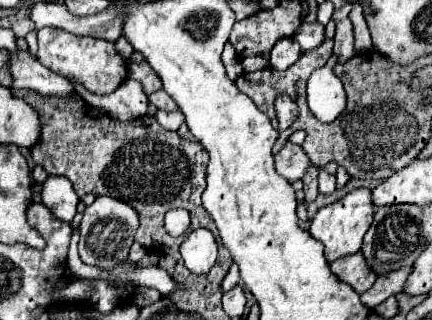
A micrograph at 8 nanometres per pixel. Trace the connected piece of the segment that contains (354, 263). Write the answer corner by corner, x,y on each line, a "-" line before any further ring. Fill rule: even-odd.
354,253
348,257
342,257
340,261
334,261
330,265
330,271
344,283
352,285
352,289
356,289
356,293
364,293
372,287
372,283
376,281
376,273
372,273
366,267
366,261
362,257
362,253

